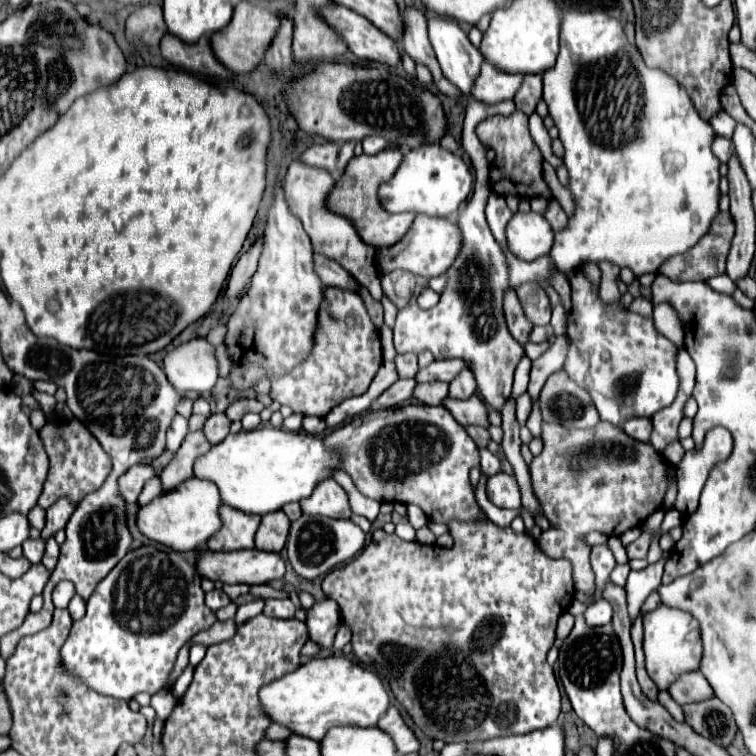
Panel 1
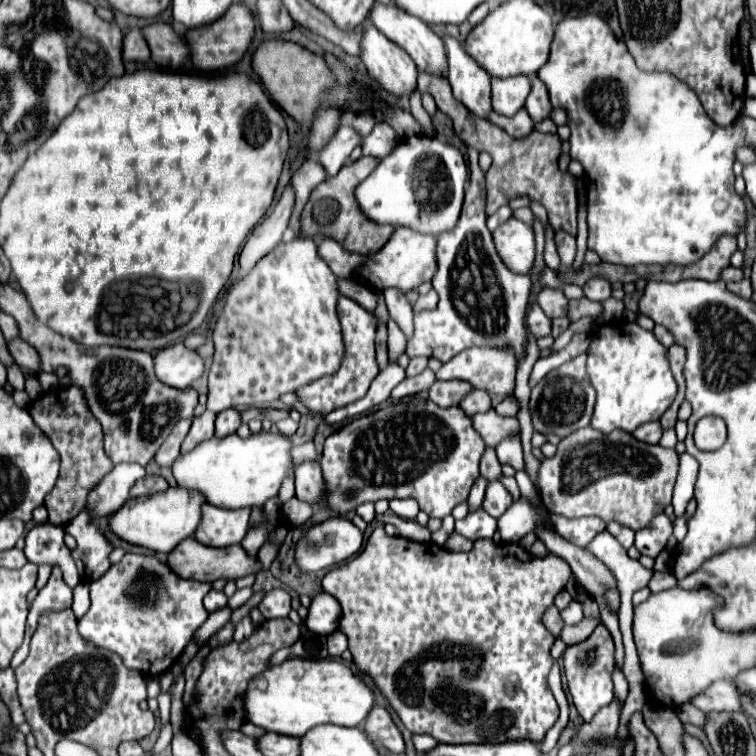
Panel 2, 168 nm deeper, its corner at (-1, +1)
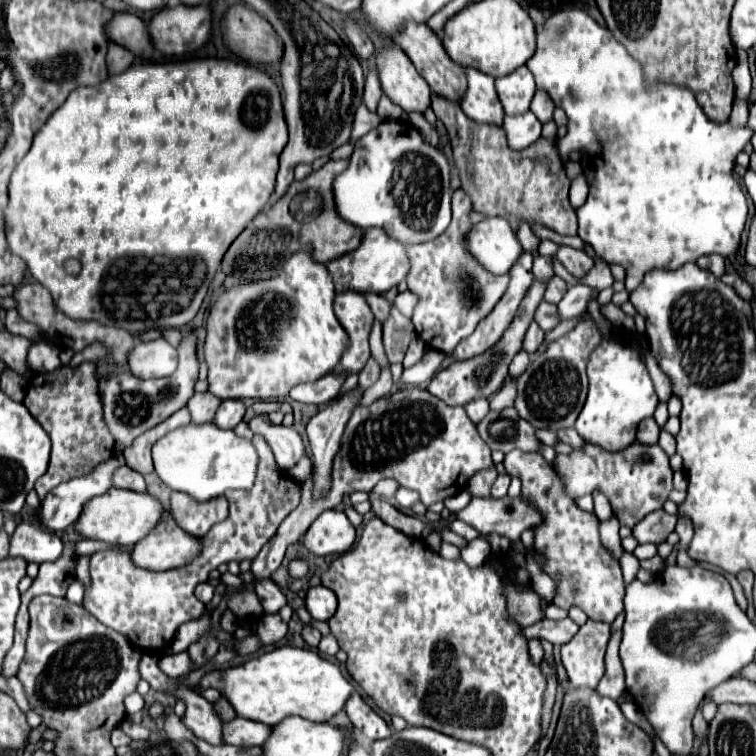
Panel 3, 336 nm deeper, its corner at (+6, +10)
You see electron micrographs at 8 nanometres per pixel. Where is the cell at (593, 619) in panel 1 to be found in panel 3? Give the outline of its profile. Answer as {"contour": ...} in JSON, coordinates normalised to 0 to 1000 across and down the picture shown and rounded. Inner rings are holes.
{"contour":[[[718,817],[705,828],[689,831],[689,839],[694,844],[721,844],[734,854],[745,854],[763,839],[763,833],[766,833],[766,828],[755,817],[747,817],[747,820]]]}

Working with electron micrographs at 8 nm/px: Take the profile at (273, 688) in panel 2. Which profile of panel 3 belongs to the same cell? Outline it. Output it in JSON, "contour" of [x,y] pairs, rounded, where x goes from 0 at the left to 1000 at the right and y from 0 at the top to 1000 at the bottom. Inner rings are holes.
{"contour":[[[372,854],[364,857],[361,862],[337,868],[316,881],[306,881],[298,886],[282,886],[276,889],[276,905],[292,915],[295,923],[300,923],[311,939],[313,947],[361,960],[366,955],[372,955],[372,950],[377,947],[398,947],[403,952],[411,955],[433,955],[438,952],[448,939],[454,939],[459,923],[467,915],[464,902],[451,892],[448,881],[425,870],[417,860],[409,857],[388,857],[388,854]]]}

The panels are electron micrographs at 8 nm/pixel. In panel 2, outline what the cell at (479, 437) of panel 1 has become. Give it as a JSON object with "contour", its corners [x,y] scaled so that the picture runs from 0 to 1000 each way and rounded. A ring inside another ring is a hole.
{"contour":[[[643,591],[640,602],[638,602],[638,610],[635,610],[635,628],[643,631],[646,636],[656,636],[656,634],[664,628],[661,610],[659,610],[656,597],[653,597],[651,591]]]}

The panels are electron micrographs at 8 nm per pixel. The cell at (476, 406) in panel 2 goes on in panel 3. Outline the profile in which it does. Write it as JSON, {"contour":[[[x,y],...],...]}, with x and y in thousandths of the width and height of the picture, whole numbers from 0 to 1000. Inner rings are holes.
{"contour":[[[634,526],[631,532],[620,532],[620,534],[615,534],[615,545],[626,561],[634,561],[647,545],[647,532],[642,526]]]}

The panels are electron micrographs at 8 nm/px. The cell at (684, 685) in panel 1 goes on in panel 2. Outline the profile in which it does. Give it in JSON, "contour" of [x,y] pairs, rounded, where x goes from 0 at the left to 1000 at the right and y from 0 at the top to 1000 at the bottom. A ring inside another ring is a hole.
{"contour":[[[944,901],[931,917],[915,922],[915,933],[929,940],[981,940],[979,914],[963,901]]]}

